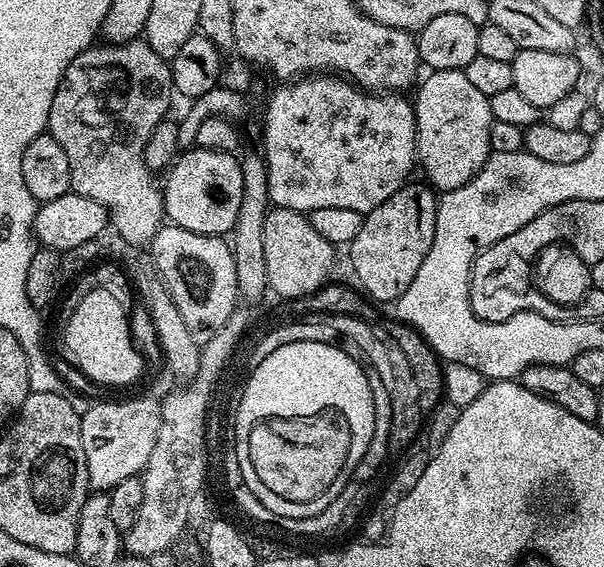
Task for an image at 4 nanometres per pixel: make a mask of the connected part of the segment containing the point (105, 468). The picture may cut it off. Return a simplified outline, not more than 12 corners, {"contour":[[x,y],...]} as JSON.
{"contour":[[91,404],[82,419],[94,491],[137,477],[156,447],[161,404]]}

